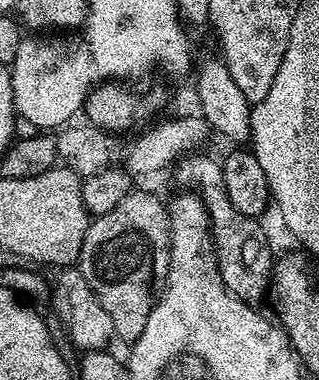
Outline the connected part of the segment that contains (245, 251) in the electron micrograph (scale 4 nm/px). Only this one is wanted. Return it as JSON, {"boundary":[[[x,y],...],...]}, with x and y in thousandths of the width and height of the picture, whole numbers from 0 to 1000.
{"boundary":[[[583,405],[555,424],[552,474],[571,482],[567,492],[583,500],[605,500],[621,508],[624,521],[639,532],[639,542],[658,566],[658,608],[671,616],[671,655],[677,658],[677,689],[690,700],[690,732],[702,732],[702,753],[727,763],[752,787],[777,800],[806,803],[809,787],[831,782],[846,766],[846,732],[859,721],[859,687],[865,663],[846,655],[846,632],[834,624],[828,603],[809,592],[812,582],[793,568],[752,563],[740,542],[727,542],[715,524],[715,500],[702,489],[702,458],[693,429],[658,411],[627,411],[630,405]]]}

